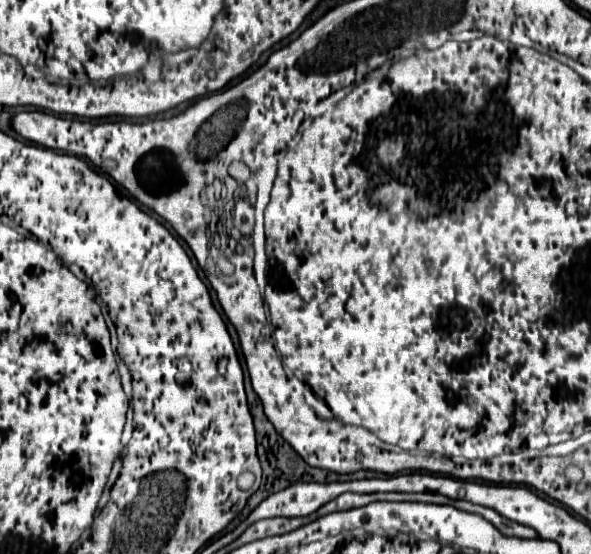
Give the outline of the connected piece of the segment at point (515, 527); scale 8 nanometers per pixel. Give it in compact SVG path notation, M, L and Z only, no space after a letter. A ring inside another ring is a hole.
M452 500L450 502L454 508L458 510L464 510L464 512L472 512L472 514L478 514L482 518L486 518L490 524L494 524L502 534L506 536L520 536L520 538L538 538L536 530L528 528L528 526L522 526L518 522L512 522L500 514L496 514L494 510L490 508L484 508L484 506L476 506L476 504L470 504L470 502L464 502L464 500Z

